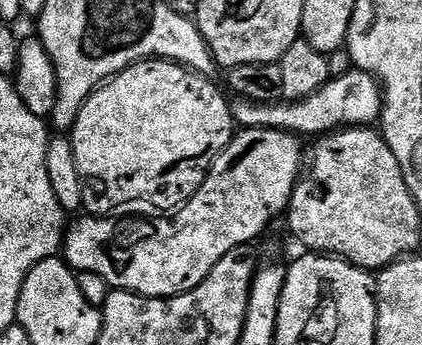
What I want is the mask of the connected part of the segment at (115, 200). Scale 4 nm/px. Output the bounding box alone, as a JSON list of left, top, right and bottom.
[69,59,237,216]

